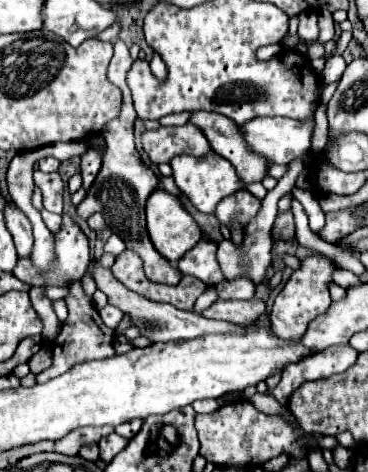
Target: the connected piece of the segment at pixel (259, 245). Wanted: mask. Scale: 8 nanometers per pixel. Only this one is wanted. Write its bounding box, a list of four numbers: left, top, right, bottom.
[217,155,307,285]

